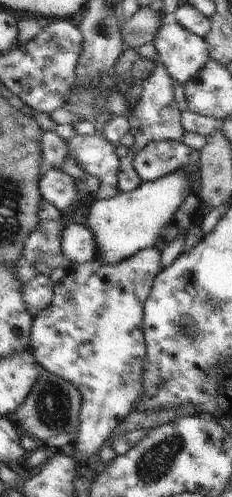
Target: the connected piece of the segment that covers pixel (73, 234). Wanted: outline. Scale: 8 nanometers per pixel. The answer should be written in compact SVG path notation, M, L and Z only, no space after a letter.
M72 222L62 230L62 252L72 262L84 263L97 258L98 247L92 230L86 225Z

